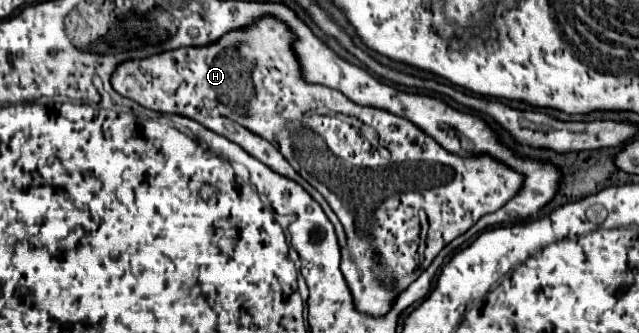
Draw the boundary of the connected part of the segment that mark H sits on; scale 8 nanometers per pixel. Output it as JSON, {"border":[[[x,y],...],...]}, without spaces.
{"border":[[[262,18],[256,26],[248,30],[236,30],[220,38],[216,44],[204,48],[178,48],[142,60],[122,62],[112,74],[112,86],[118,94],[154,112],[178,114],[186,118],[194,114],[196,120],[196,114],[200,114],[202,108],[212,106],[214,116],[230,118],[246,130],[280,148],[280,154],[288,160],[288,164],[324,196],[324,200],[336,212],[346,230],[354,263],[349,260],[346,236],[338,236],[336,232],[341,249],[340,269],[349,288],[352,284],[350,291],[356,309],[370,316],[384,316],[390,310],[398,292],[406,290],[420,276],[420,272],[434,260],[434,256],[446,244],[450,244],[450,240],[470,230],[484,214],[502,208],[502,204],[506,204],[518,192],[522,176],[510,170],[508,166],[498,164],[490,156],[452,156],[408,120],[376,108],[356,106],[332,88],[304,82],[290,50],[292,42],[294,36],[282,22],[274,18]]]}

